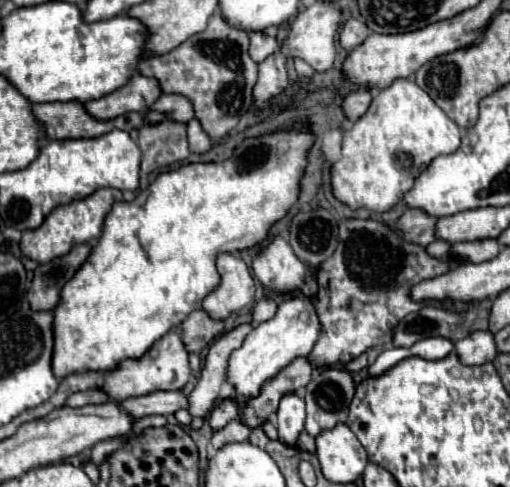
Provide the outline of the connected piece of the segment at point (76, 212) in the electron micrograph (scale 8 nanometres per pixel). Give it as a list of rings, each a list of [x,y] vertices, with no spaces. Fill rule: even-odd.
[[[97,189],[95,193],[91,193],[85,199],[79,199],[79,201],[73,201],[69,205],[61,205],[61,207],[53,209],[45,217],[45,221],[39,229],[23,231],[23,237],[19,243],[23,255],[37,261],[37,263],[47,263],[49,259],[67,255],[71,251],[71,247],[75,247],[75,245],[89,243],[91,239],[97,239],[101,235],[103,217],[115,201],[123,201],[123,193],[119,189]]]

